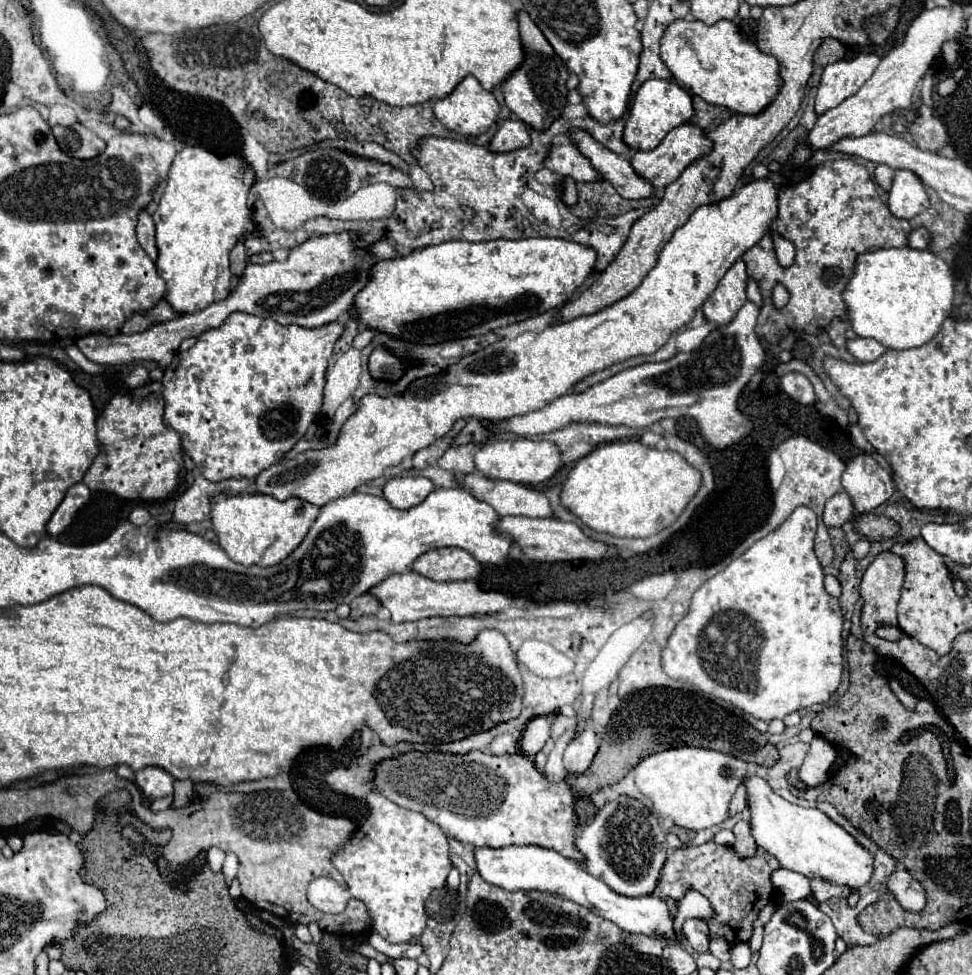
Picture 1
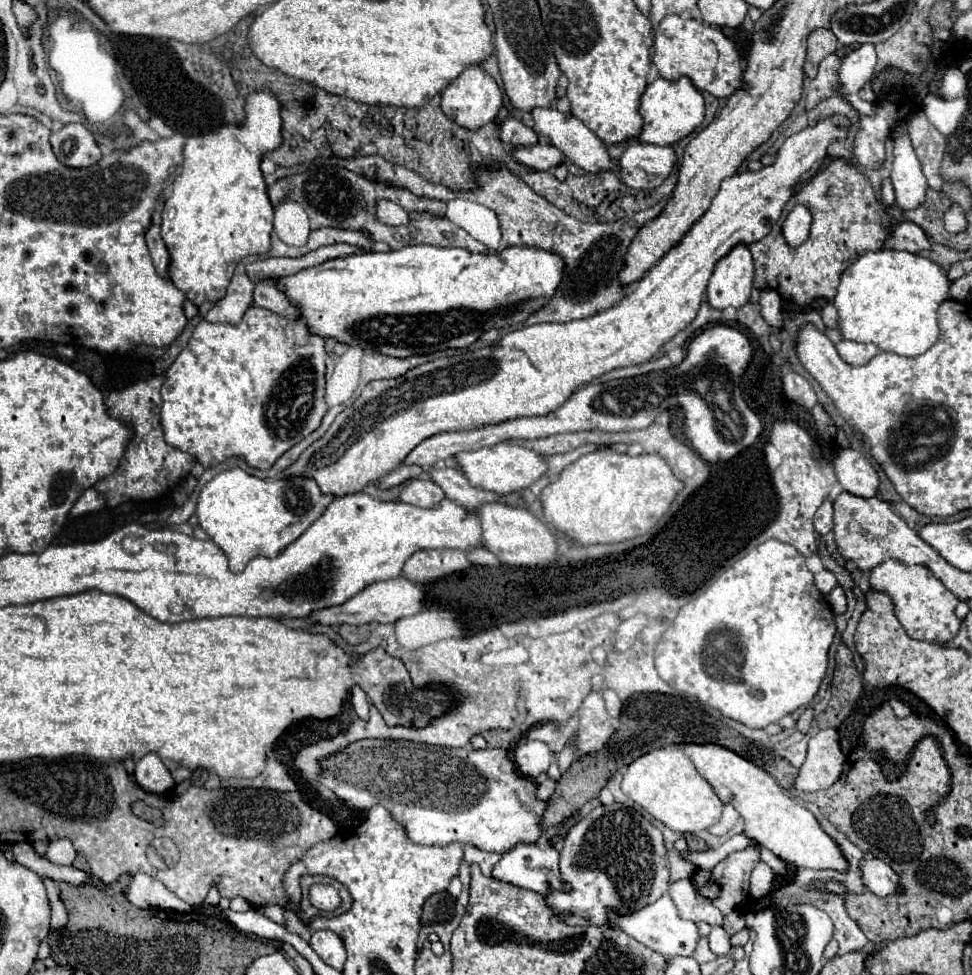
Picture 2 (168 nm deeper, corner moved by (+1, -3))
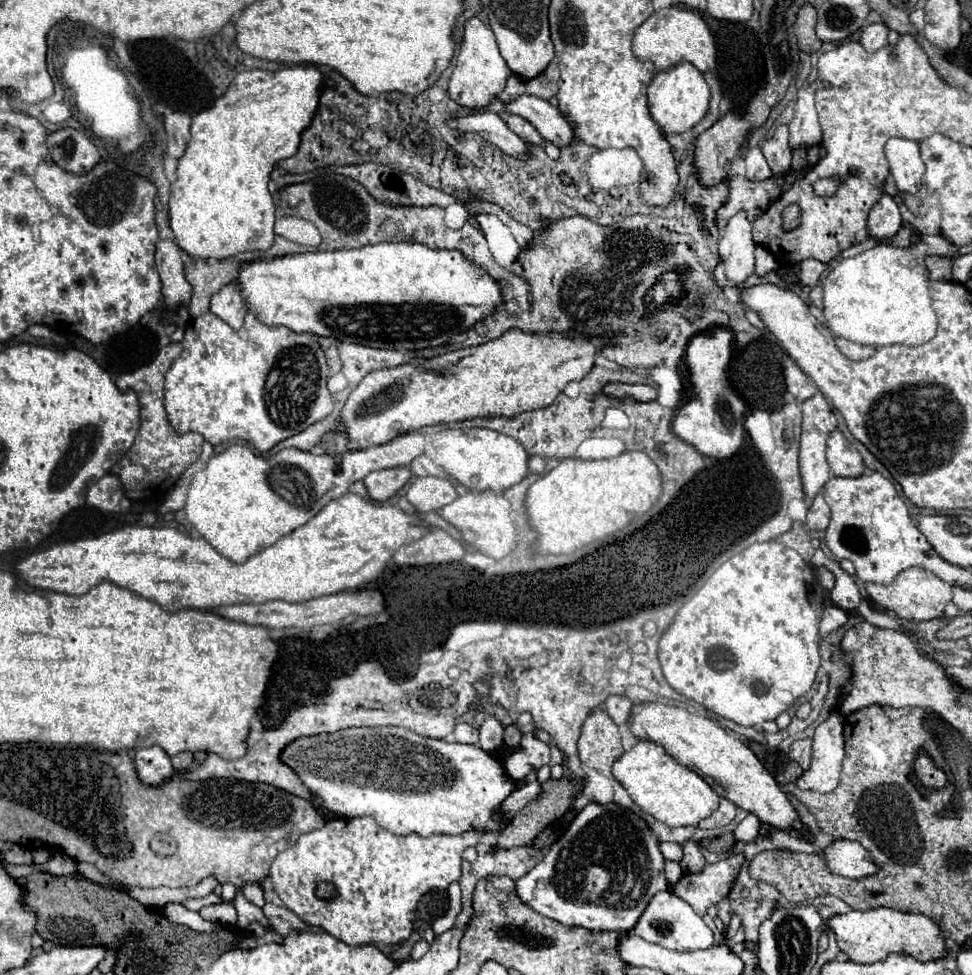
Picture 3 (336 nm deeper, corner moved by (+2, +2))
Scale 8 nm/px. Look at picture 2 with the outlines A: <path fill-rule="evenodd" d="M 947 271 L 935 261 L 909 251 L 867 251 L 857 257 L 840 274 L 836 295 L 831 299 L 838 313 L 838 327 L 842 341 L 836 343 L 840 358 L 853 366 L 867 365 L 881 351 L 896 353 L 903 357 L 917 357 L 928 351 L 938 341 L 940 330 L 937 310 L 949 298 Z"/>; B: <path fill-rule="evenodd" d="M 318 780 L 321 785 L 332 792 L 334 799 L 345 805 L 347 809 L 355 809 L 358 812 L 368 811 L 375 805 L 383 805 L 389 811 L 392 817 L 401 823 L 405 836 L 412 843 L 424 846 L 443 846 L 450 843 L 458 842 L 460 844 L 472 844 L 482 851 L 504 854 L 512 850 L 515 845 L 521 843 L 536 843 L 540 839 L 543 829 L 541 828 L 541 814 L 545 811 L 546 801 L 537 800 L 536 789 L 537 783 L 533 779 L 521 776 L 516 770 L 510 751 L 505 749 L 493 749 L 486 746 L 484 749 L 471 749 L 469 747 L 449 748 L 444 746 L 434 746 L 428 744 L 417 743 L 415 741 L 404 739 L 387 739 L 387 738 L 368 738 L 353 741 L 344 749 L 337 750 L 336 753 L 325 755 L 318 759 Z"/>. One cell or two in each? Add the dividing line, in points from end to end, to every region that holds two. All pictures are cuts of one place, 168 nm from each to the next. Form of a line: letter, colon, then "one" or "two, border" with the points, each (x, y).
A: two, border (844, 339), (855, 342), (872, 342), (881, 350)
B: one

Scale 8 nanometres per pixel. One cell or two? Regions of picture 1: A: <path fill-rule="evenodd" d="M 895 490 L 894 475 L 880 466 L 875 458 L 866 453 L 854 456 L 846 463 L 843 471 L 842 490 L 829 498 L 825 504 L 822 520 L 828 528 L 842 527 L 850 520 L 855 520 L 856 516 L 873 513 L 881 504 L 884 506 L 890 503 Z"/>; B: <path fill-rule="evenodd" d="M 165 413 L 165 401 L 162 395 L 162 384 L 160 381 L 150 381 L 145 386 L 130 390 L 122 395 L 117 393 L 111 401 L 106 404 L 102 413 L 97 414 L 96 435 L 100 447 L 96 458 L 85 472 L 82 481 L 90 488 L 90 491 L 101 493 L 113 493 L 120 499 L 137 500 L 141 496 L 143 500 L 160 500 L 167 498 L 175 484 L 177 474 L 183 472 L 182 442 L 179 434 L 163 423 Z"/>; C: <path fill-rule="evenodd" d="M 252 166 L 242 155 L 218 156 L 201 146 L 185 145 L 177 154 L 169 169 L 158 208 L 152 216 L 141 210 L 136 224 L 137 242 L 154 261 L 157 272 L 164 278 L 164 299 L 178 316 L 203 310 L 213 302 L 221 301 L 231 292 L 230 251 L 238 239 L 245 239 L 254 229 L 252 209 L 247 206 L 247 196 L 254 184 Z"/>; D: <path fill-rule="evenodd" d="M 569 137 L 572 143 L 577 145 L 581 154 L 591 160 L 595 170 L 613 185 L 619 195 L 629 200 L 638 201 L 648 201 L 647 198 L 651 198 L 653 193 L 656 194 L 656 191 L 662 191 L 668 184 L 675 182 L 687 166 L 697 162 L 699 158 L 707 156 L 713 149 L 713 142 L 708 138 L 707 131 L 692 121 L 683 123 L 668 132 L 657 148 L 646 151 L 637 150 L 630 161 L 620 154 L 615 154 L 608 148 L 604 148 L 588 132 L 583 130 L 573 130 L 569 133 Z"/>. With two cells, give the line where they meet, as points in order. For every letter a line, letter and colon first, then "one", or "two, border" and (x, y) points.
A: two, border (842, 490), (852, 500), (853, 510), (856, 515)
B: one
C: two, border (152, 216), (157, 250), (156, 261)
D: two, border (630, 161), (630, 165), (656, 190)

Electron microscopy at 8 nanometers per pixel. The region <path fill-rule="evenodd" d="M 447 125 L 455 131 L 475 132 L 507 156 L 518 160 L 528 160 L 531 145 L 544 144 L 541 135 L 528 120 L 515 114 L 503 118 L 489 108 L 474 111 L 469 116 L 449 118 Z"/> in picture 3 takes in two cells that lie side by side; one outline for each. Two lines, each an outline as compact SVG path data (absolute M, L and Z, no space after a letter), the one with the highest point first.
M489 108L474 111L469 116L449 118L447 125L455 131L475 132L507 156L518 160L528 160L531 156L531 145L509 129L503 116Z
M511 114L505 116L505 121L510 130L513 130L517 136L523 138L523 140L528 142L530 145L537 146L544 144L541 135L539 135L537 129L535 129L528 120L524 120L521 116Z

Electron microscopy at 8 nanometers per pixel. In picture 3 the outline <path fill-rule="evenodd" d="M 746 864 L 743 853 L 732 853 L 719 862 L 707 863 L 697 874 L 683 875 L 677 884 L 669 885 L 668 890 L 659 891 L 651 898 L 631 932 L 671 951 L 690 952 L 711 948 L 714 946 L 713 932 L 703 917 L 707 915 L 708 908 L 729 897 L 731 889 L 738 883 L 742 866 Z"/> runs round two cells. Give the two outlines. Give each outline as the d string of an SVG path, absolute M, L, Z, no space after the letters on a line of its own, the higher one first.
M732 853L719 862L707 863L697 874L683 875L677 884L669 885L668 890L687 902L697 916L705 917L708 908L729 897L746 864L743 853Z
M671 890L659 891L651 898L631 932L647 942L659 944L671 951L690 952L714 946L713 932L707 927L703 917L697 916L693 908Z

